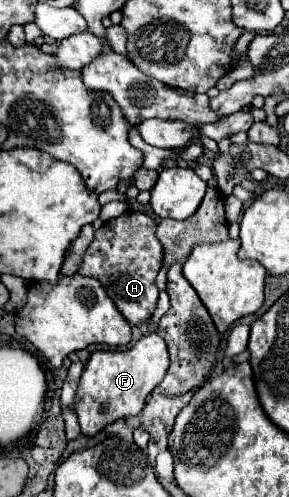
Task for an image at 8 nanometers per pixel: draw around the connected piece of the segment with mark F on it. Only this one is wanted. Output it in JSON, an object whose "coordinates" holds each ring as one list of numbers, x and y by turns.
{"coordinates":[[147,334,129,350,97,350,91,354,75,394,75,412,85,436,95,436,115,420,135,416,143,410,145,398,163,380,169,368,167,344,159,334]]}

